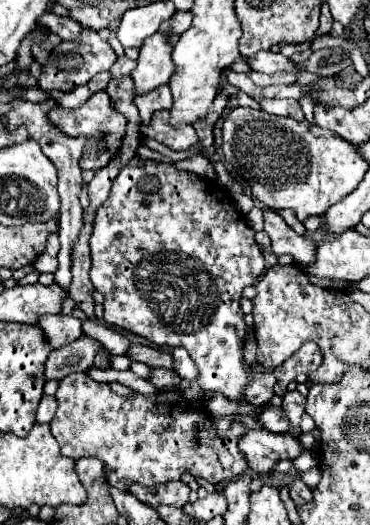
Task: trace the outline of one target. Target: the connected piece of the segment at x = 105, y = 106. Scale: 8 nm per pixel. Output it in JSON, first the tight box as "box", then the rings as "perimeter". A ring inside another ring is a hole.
{"box":[49,92,127,170],"perimeter":[[[97,92],[93,94],[85,106],[77,108],[77,110],[69,110],[69,108],[63,108],[63,106],[55,106],[51,112],[49,112],[49,118],[53,120],[53,124],[57,124],[65,134],[73,136],[73,138],[87,138],[85,142],[85,150],[83,150],[83,156],[81,156],[81,168],[83,170],[101,170],[109,164],[109,160],[113,156],[117,156],[119,148],[121,148],[121,140],[125,136],[125,130],[127,130],[127,118],[117,112],[111,96],[107,92]]]}

